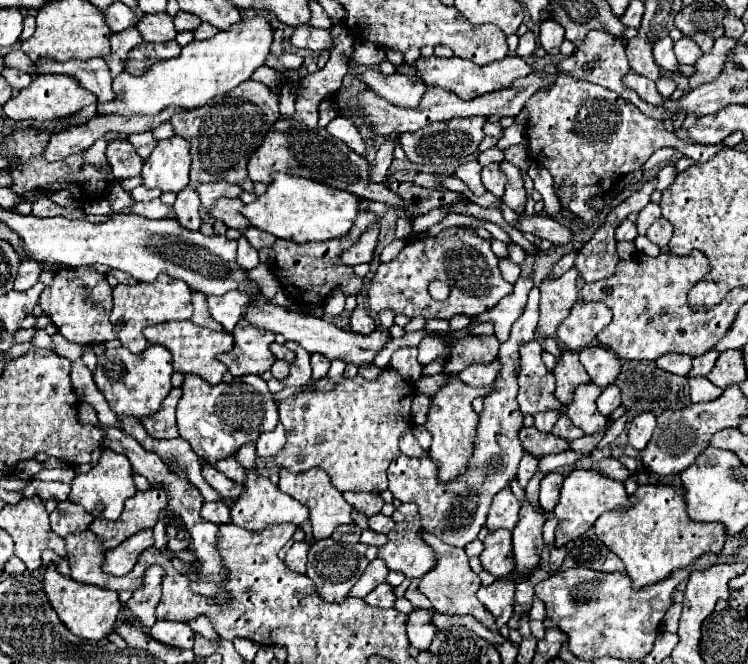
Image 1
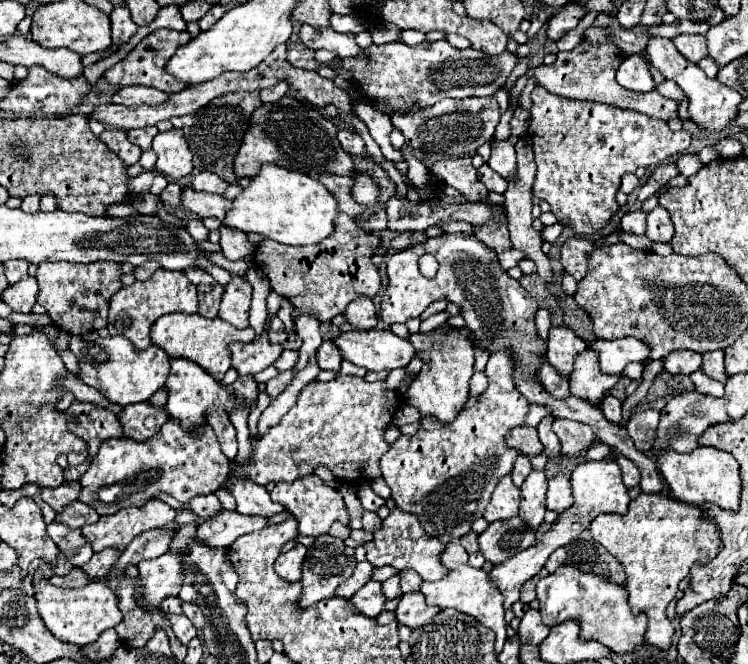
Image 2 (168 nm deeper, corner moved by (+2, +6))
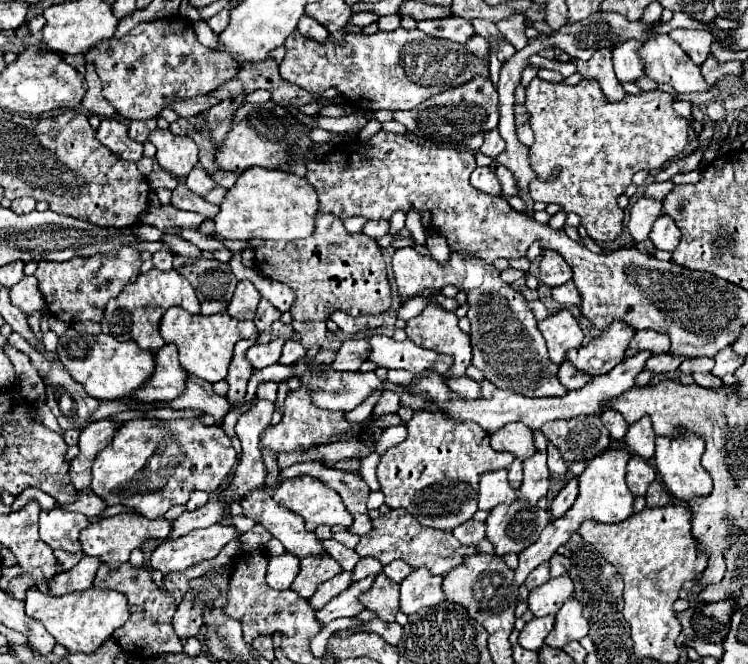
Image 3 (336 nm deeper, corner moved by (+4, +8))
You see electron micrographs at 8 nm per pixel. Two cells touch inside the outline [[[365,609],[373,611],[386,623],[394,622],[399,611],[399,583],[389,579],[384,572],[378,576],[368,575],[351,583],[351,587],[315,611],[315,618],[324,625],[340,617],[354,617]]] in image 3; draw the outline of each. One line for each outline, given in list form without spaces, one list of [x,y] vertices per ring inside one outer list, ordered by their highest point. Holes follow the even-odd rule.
[[[382,572],[375,576],[372,587],[360,594],[359,601],[364,610],[369,609],[376,613],[378,619],[392,623],[399,611],[399,583],[395,583]]]
[[[368,575],[360,581],[351,583],[351,587],[342,591],[340,595],[336,595],[319,611],[315,611],[315,618],[324,625],[340,617],[348,618],[358,615],[361,611],[364,611],[364,606],[359,601],[360,594],[368,591],[374,580],[375,576]]]

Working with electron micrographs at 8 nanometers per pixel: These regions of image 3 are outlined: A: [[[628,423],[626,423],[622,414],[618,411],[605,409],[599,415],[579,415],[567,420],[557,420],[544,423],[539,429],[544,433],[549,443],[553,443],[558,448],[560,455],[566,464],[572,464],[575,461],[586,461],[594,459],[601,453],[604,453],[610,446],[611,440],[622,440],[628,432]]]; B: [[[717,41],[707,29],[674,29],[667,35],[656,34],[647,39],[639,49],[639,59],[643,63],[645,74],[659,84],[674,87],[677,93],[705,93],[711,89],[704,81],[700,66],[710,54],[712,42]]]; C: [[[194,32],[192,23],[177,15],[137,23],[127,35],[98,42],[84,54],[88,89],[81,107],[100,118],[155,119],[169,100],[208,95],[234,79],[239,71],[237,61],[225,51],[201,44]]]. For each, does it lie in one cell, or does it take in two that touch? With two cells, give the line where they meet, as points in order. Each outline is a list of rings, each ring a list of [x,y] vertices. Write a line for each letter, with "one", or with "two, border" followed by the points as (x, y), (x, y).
A: two, border (600, 414), (599, 418), (607, 428), (611, 439)
B: two, border (667, 35), (684, 51), (699, 66)
C: two, border (86, 64), (89, 63), (92, 66), (100, 80), (102, 96), (119, 117)

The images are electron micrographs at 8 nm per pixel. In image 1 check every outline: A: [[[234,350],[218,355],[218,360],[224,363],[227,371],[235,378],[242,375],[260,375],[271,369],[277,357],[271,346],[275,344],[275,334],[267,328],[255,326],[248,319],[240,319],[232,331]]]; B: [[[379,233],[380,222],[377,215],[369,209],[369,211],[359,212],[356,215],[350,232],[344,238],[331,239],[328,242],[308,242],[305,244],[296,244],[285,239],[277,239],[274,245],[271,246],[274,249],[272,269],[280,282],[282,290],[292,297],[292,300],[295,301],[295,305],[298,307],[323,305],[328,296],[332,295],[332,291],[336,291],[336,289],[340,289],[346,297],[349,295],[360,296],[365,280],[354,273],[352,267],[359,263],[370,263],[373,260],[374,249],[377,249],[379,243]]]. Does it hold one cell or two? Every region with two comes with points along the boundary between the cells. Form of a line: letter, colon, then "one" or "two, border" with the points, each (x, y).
A: one
B: two, border (377, 220), (372, 222), (340, 256), (340, 259), (351, 267)

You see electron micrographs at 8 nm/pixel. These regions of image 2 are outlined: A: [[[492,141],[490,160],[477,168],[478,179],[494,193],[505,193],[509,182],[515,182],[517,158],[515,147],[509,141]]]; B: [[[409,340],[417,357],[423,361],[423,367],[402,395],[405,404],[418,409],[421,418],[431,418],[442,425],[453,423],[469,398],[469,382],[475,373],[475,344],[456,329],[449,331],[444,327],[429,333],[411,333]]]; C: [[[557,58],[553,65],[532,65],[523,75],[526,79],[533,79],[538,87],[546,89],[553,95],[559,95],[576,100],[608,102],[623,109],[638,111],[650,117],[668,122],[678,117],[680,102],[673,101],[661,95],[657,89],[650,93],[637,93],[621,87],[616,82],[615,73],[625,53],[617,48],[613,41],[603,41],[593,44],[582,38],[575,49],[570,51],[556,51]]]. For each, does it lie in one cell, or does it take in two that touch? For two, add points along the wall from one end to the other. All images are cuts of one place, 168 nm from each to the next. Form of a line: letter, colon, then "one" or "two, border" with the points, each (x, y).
A: two, border (487, 163), (497, 172), (508, 182)
B: one
C: one

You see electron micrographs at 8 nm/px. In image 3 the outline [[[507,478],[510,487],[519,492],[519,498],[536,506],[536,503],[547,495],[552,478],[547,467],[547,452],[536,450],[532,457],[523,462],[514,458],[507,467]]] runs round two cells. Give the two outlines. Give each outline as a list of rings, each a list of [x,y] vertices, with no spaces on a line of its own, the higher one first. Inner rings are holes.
[[[535,451],[532,457],[523,461],[523,481],[519,487],[519,498],[536,506],[549,489],[551,473],[547,467],[547,452]]]
[[[514,458],[511,465],[507,467],[508,484],[512,489],[519,490],[523,481],[523,462]]]

